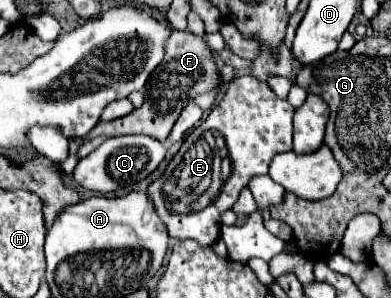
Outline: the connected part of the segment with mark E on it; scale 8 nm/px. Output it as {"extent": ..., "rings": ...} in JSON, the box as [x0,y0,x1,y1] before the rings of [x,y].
{"extent":[148,76,294,246],"rings":[[[254,76],[234,78],[222,100],[210,110],[208,118],[184,138],[182,148],[174,154],[162,176],[148,186],[148,196],[152,198],[160,218],[166,222],[168,234],[176,240],[194,240],[200,246],[212,246],[220,236],[220,214],[234,206],[248,180],[256,174],[268,174],[270,160],[280,152],[292,150],[292,114],[294,108],[290,102],[278,98],[266,82]]]}

